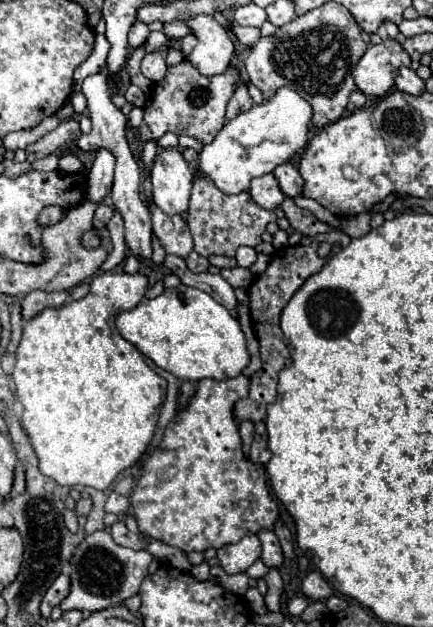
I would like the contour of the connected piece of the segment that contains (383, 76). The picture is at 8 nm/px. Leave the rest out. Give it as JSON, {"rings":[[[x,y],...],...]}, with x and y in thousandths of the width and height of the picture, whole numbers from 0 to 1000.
{"rings":[[[891,62],[878,72],[850,75],[813,123],[841,152],[887,155],[910,139],[910,126],[924,107],[947,107],[947,91],[919,65]]]}

